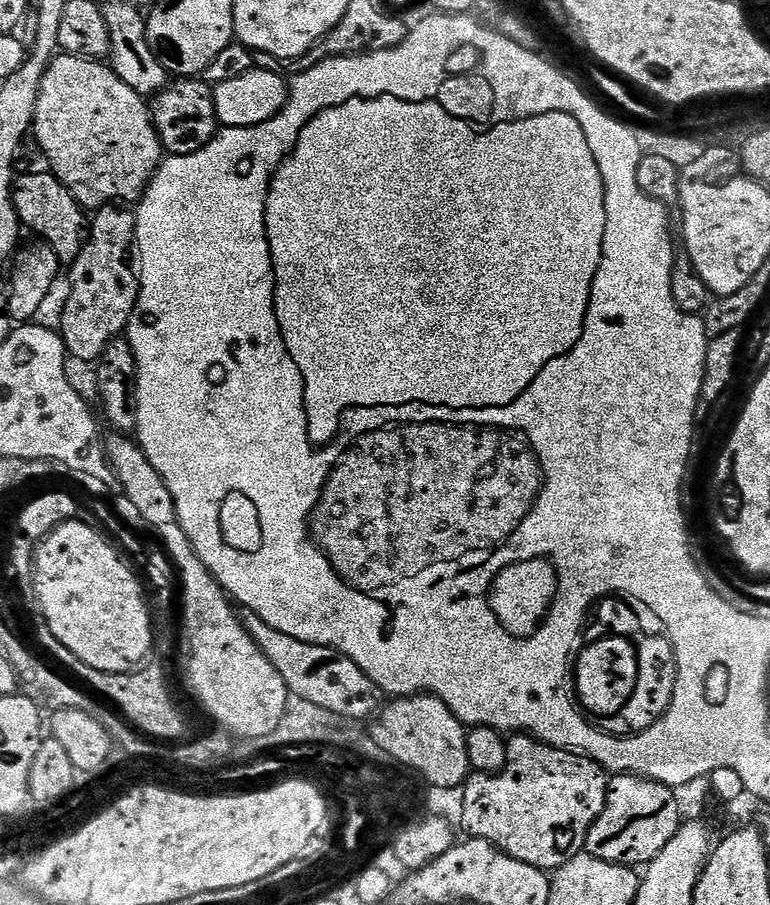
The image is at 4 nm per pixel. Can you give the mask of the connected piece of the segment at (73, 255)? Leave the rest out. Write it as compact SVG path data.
M43 171L17 175L12 186L14 210L27 231L37 232L36 236L53 248L61 265L71 266L88 242L90 216L58 177Z

